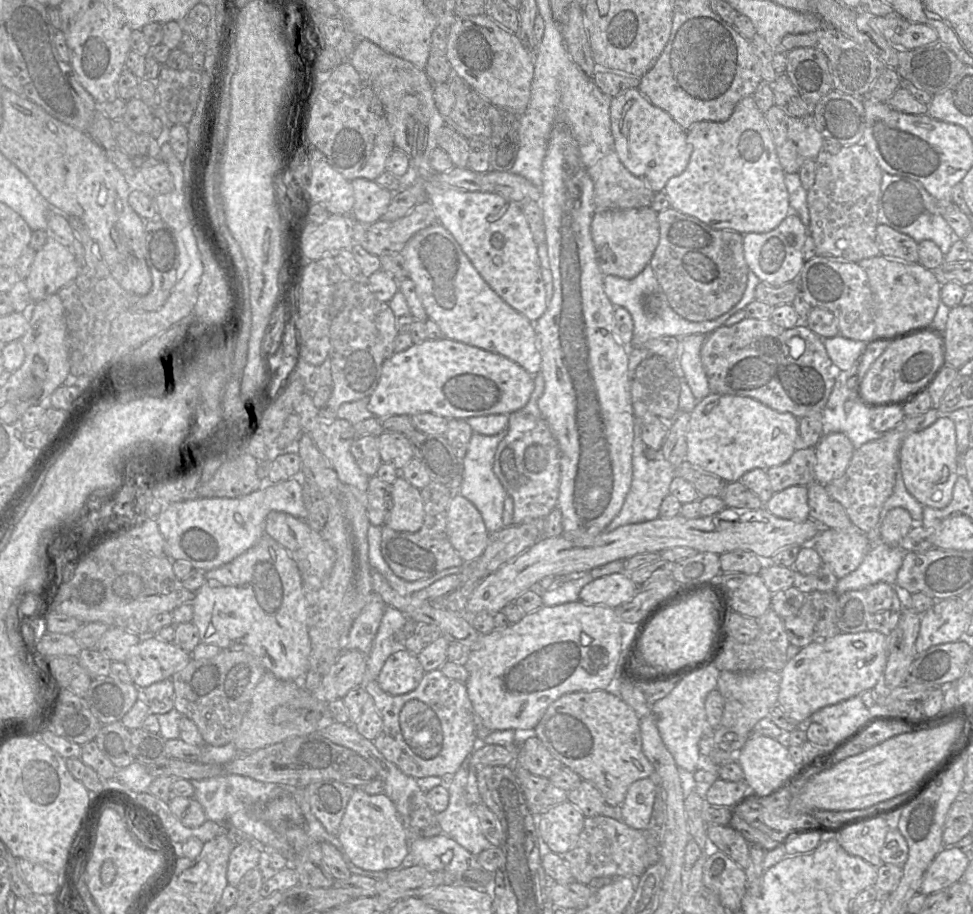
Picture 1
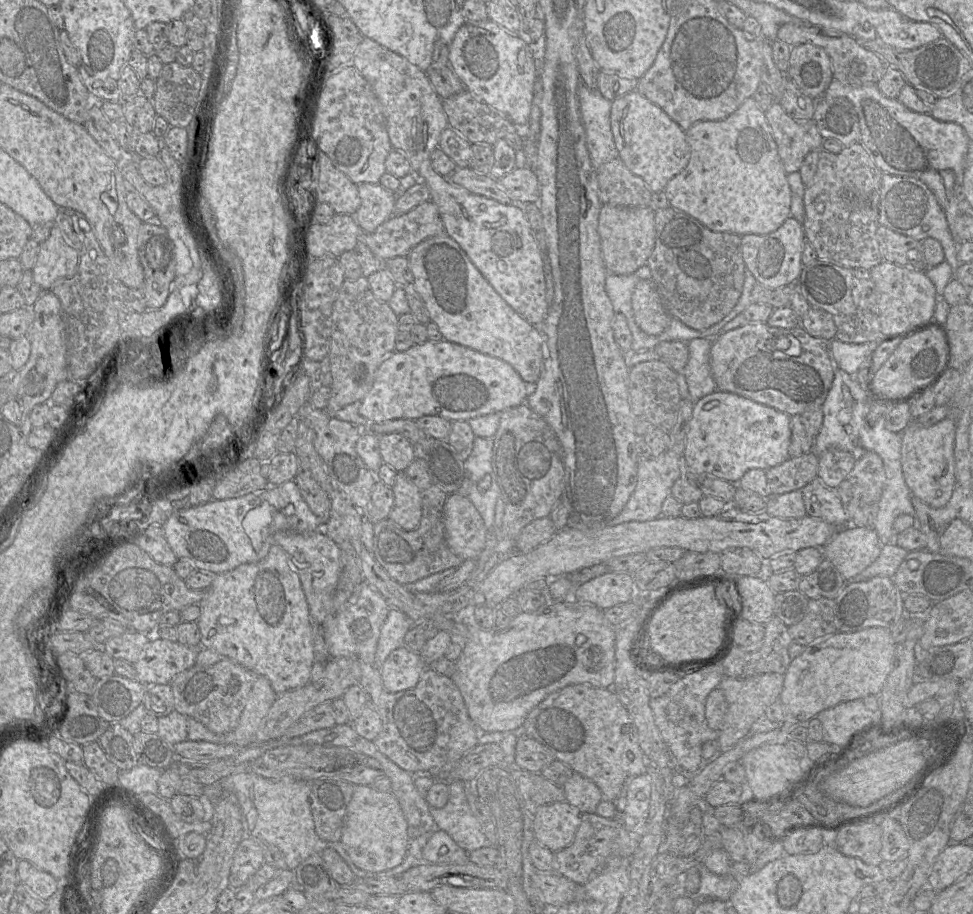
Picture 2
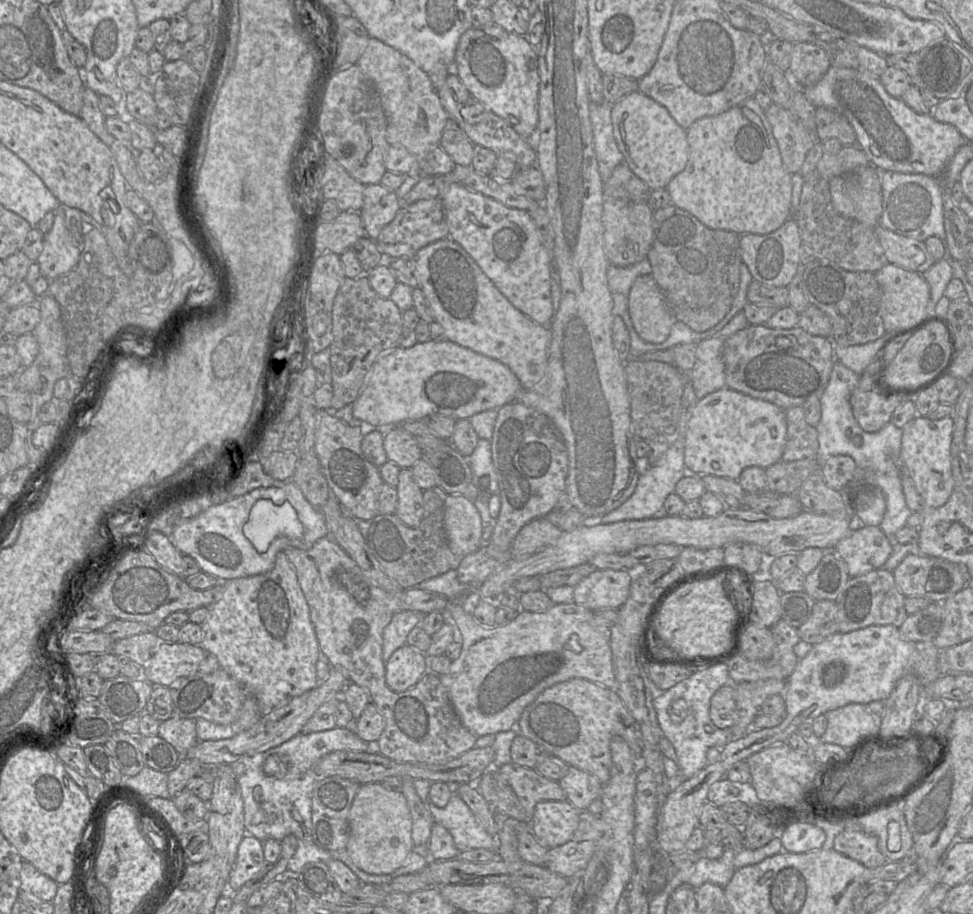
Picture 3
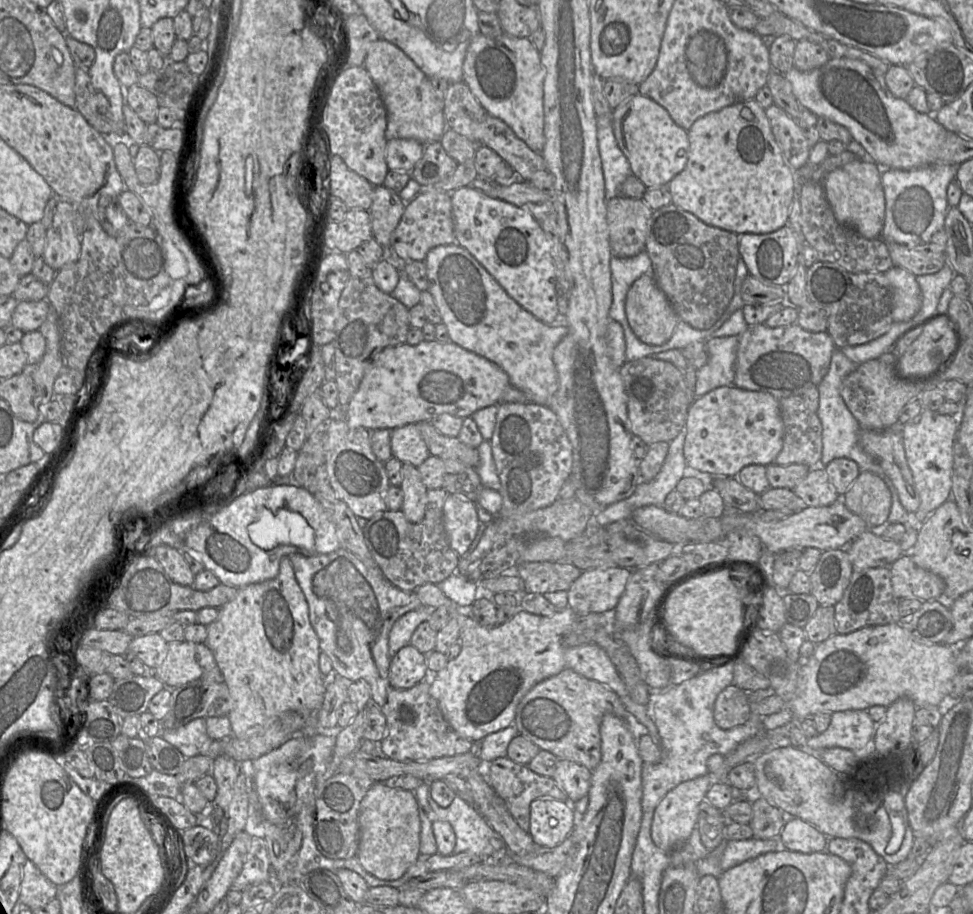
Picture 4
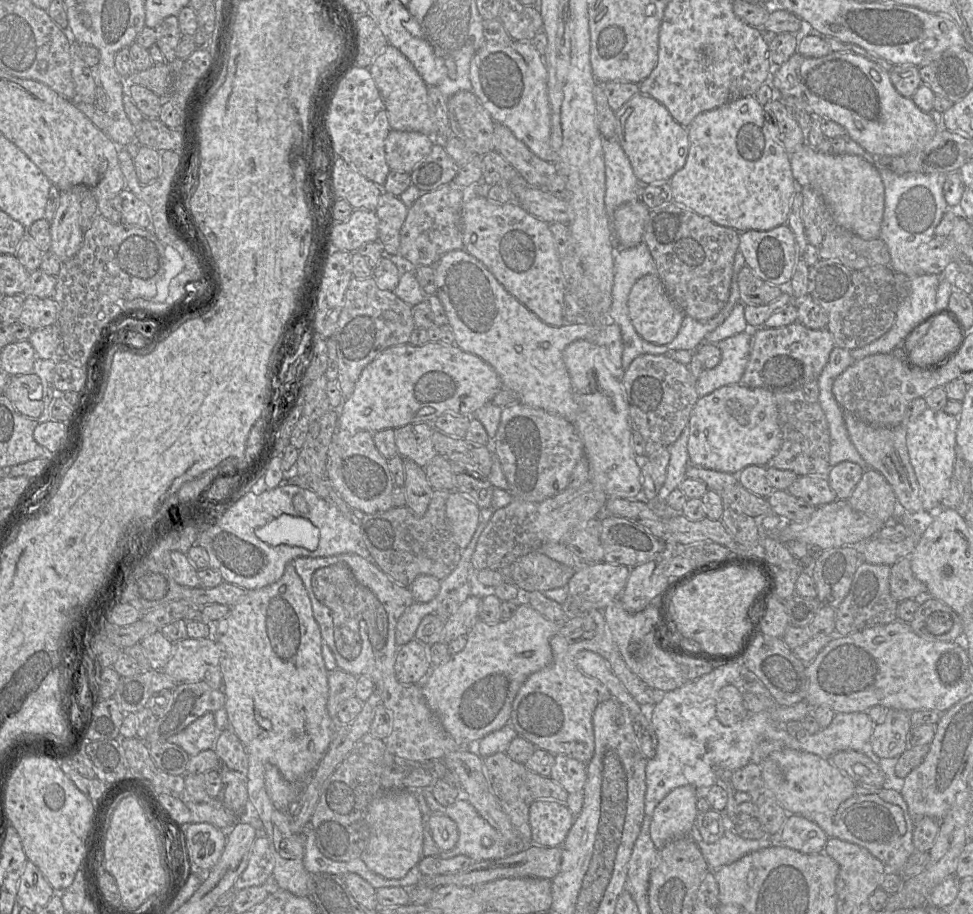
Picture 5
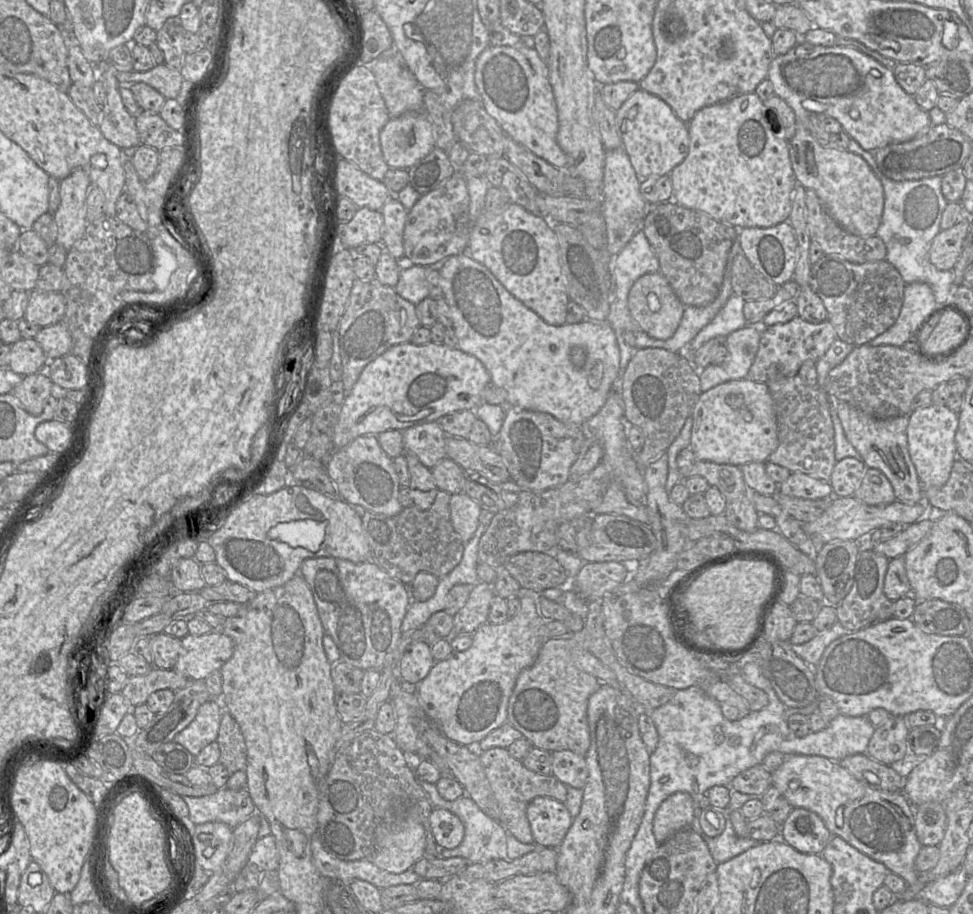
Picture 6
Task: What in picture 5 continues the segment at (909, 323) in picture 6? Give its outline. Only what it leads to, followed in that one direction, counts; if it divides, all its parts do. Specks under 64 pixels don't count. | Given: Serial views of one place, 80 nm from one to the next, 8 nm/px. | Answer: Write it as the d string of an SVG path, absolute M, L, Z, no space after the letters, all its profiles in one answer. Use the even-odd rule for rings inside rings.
M920 273L909 278L909 292L901 300L892 327L881 337L863 347L849 350L857 361L866 356L891 353L902 337L917 322L936 308L937 288L942 274Z

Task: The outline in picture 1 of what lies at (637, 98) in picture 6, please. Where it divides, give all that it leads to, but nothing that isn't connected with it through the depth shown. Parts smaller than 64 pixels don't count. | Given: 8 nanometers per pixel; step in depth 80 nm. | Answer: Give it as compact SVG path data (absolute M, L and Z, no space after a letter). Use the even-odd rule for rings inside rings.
M630 88L612 98L610 121L614 149L620 161L654 193L663 191L670 178L686 169L691 156L686 130L668 113L653 105L638 88Z

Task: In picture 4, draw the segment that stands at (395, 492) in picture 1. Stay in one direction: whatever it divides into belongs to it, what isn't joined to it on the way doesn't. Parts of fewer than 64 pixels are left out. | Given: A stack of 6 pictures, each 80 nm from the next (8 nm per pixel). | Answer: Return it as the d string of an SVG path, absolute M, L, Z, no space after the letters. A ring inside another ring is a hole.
M403 463L402 483L399 486L403 492L401 511L411 523L420 523L426 512L428 489L422 482L418 468L409 463Z

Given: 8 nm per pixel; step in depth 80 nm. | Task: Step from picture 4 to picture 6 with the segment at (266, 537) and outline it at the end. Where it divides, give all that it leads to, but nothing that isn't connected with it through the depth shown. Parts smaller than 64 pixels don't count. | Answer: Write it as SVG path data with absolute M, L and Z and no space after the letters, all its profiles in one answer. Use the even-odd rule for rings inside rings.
M296 520L279 523L268 531L268 537L291 547L303 547L313 553L320 549L325 537L326 522Z

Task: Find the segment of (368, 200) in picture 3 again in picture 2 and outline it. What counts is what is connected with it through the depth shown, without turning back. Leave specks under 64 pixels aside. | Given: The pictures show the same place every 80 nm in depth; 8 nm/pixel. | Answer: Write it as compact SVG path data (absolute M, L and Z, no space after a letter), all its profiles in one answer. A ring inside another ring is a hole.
M380 183L357 185L361 204L354 217L364 233L372 233L394 214L396 193Z

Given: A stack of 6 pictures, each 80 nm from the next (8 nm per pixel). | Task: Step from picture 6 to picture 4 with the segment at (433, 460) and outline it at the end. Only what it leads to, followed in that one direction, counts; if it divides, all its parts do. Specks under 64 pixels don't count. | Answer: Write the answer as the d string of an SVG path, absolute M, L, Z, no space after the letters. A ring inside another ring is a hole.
M407 424L391 431L391 451L394 458L415 467L430 456L417 424Z

